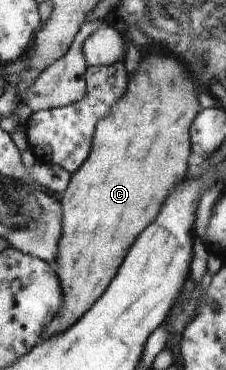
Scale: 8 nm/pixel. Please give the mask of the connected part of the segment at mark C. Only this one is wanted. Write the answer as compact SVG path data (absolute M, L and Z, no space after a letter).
M163 52L144 54L137 69L131 74L131 86L126 86L125 98L119 98L111 108L113 118L103 118L99 130L95 130L95 150L90 150L87 166L83 164L70 178L69 184L58 198L67 210L67 238L63 238L63 258L55 262L59 266L58 277L64 290L63 310L44 329L43 340L73 326L115 278L127 250L135 238L157 218L163 200L171 194L175 184L187 176L189 128L199 114L197 92L183 66L173 56Z

